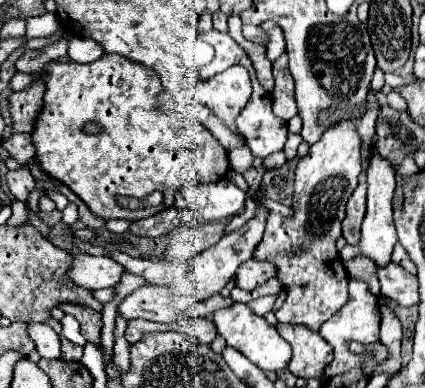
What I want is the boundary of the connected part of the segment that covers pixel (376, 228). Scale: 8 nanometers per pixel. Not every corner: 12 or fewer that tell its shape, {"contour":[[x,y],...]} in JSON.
{"contour":[[372,152],[366,172],[368,210],[358,246],[357,253],[382,268],[398,242],[392,218],[396,188],[392,164]]}

